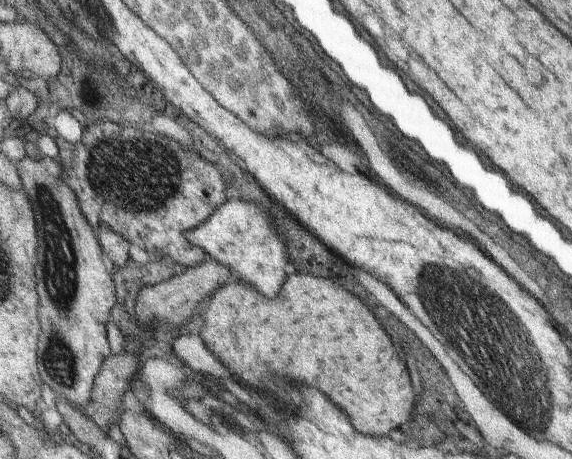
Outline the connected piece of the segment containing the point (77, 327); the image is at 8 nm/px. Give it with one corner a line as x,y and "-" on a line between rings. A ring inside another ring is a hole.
25,157
16,162
19,175
23,179
23,191
31,198
36,220
40,228
40,318
42,336
39,346
41,375
57,395
74,406
83,409
94,398
94,387
103,371
103,365
113,349
107,337
107,323
112,321
111,309
117,305
118,289
112,264
103,249
99,235
93,229
88,217
81,209
75,190
64,180
64,167
58,158
47,157
35,160

